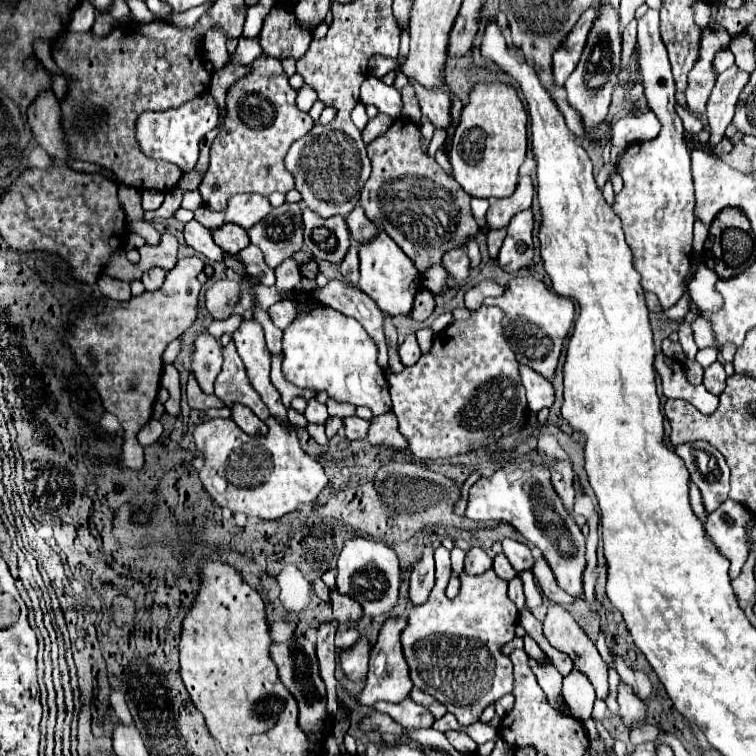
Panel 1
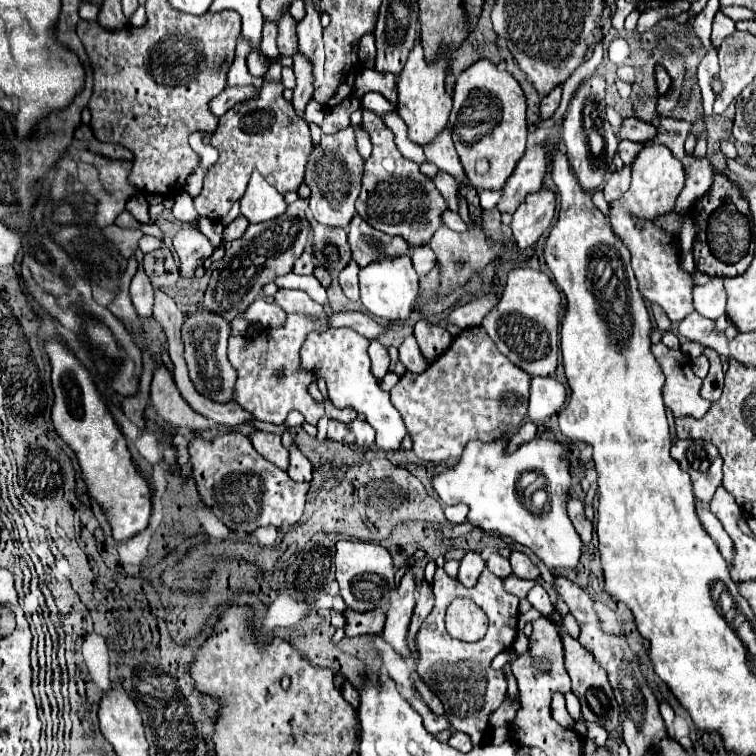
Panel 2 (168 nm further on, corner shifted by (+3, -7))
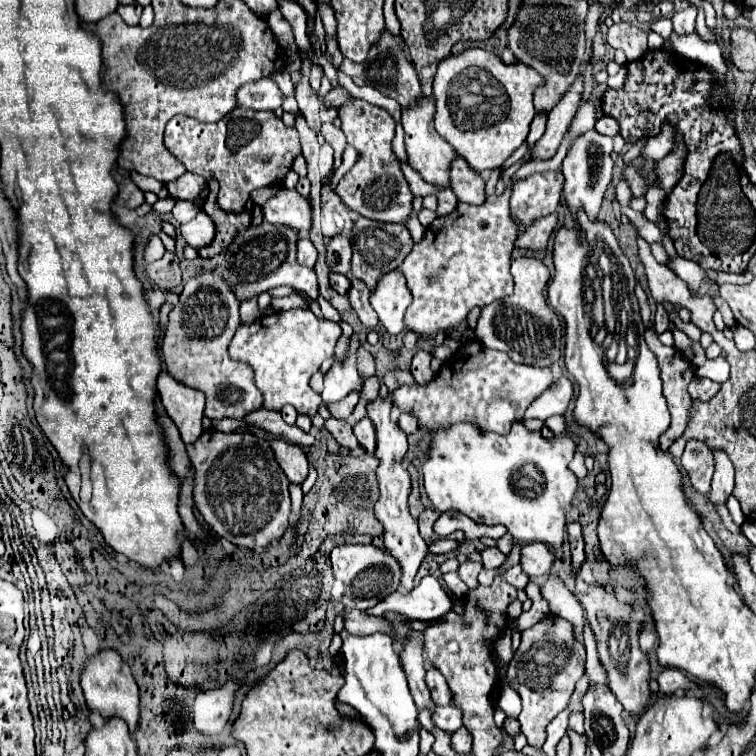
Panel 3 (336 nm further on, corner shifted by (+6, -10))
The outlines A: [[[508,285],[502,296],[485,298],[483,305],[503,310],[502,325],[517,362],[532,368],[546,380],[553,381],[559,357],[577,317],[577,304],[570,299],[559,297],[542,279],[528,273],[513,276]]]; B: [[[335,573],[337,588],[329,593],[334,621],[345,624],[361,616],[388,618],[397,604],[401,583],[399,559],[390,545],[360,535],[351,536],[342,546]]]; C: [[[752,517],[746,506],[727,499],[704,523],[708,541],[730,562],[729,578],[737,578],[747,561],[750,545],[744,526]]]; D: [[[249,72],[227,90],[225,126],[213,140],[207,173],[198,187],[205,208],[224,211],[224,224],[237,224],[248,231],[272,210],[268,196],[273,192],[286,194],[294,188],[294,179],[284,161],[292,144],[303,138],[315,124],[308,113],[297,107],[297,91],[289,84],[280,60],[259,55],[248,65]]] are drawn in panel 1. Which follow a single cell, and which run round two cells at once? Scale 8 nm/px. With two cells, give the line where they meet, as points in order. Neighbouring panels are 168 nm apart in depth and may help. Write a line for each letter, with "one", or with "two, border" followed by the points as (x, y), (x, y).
A: one
B: two, border (336, 588), (340, 593), (350, 597), (359, 606), (362, 615)
C: one
D: two, border (267, 197), (253, 192), (235, 193), (227, 199), (224, 211)

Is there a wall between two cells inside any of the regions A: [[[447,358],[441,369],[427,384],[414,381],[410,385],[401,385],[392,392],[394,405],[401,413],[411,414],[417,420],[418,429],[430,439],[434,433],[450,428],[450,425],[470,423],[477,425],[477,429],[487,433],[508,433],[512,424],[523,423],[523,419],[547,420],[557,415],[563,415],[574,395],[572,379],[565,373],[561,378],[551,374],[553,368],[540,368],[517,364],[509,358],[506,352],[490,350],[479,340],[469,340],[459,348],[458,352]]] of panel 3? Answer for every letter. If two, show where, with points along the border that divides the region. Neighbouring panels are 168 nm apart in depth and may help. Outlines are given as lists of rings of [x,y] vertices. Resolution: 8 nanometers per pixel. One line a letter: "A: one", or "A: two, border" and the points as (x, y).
A: two, border (555, 376), (551, 383), (527, 406), (523, 414), (524, 418)

